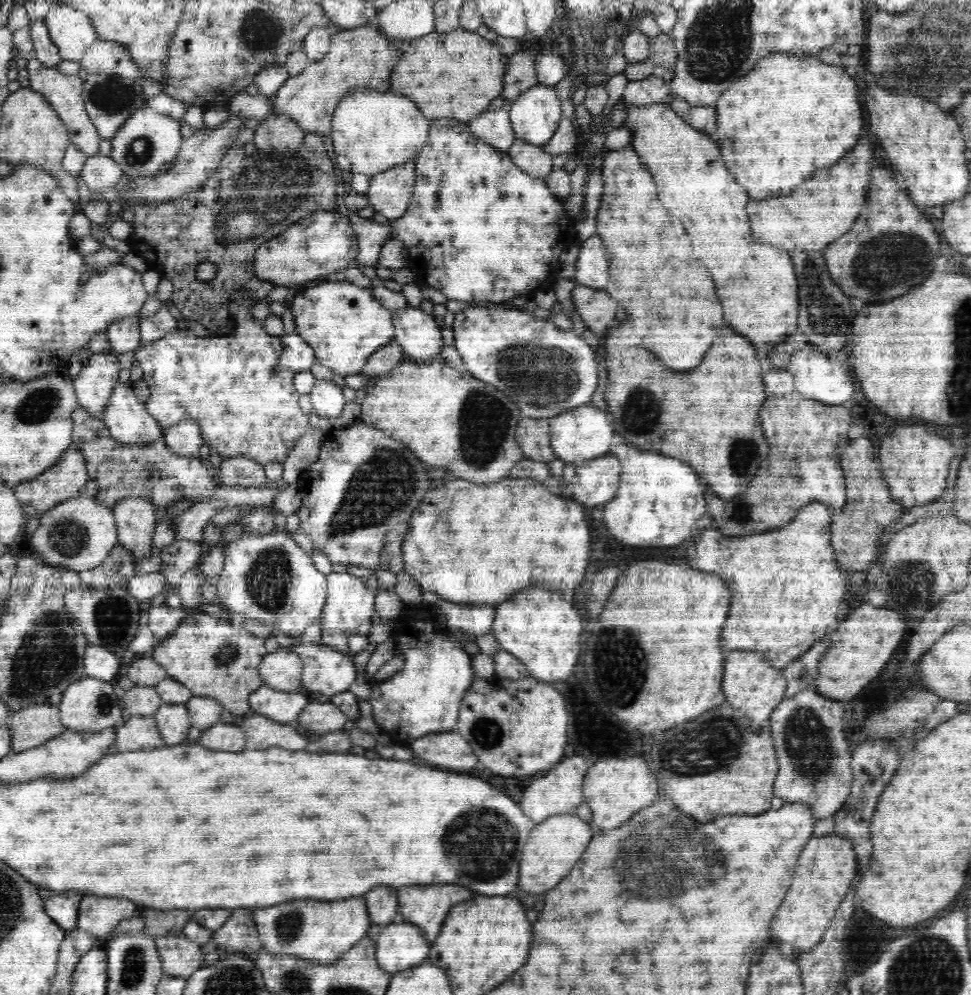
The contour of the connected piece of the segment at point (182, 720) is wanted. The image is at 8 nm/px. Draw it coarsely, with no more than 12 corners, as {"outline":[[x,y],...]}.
{"outline":[[160,704],[153,714],[168,746],[187,742],[185,704]]}

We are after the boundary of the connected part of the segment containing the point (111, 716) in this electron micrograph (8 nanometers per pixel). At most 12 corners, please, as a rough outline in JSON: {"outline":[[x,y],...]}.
{"outline":[[81,677],[59,704],[64,729],[122,721],[110,681]]}

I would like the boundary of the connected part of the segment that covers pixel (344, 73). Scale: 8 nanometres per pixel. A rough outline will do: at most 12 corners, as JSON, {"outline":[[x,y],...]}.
{"outline":[[333,32],[326,56],[276,92],[271,113],[330,136],[350,89],[391,90],[400,41]]}

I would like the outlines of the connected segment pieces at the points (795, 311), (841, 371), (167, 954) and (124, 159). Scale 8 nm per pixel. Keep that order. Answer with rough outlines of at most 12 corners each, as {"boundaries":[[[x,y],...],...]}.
{"boundaries":[[[672,108],[623,126],[708,266],[772,354],[799,325],[788,252],[758,244],[717,141]],[[819,352],[793,353],[795,392],[824,404],[854,394],[848,370]],[[183,934],[155,937],[163,974],[185,979],[204,964]],[[138,108],[113,134],[124,175],[156,176],[183,142],[179,120]]]}

